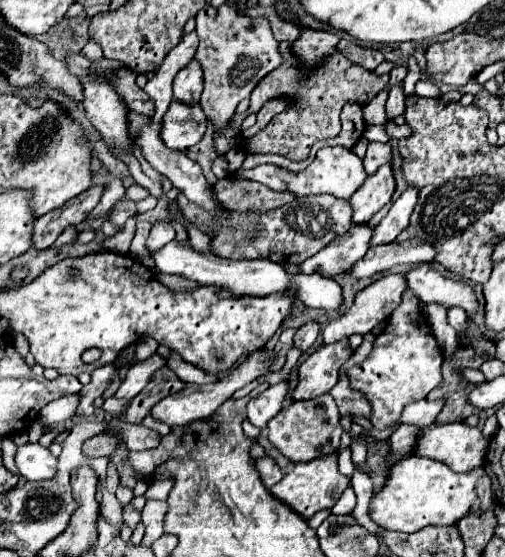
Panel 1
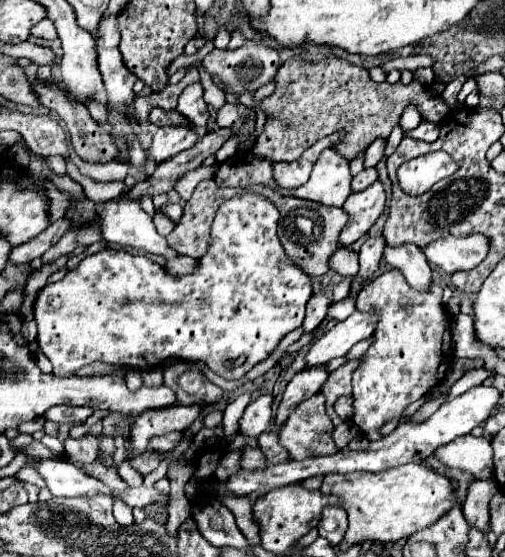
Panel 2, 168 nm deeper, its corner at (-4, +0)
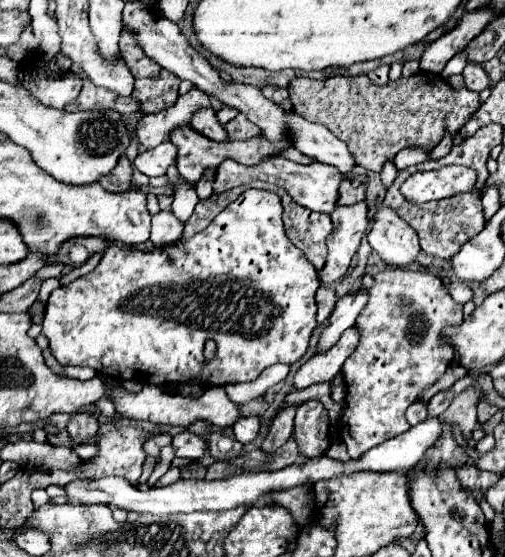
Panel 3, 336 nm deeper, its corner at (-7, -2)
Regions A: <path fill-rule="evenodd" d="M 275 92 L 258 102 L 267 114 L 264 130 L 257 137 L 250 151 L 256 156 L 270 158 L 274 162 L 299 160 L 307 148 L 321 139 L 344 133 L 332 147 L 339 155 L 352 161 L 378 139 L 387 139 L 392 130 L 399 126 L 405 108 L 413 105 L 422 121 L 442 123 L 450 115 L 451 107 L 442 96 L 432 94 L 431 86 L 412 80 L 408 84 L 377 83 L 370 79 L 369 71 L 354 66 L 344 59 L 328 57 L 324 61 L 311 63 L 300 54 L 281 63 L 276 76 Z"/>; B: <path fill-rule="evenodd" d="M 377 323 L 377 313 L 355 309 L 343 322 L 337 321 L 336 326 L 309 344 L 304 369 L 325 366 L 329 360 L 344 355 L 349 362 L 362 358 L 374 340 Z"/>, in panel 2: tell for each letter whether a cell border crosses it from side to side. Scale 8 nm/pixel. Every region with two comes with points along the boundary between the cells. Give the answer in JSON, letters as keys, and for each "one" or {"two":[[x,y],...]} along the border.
{"A":"one","B":{"two":[[372,335],[355,343],[344,354]]}}

